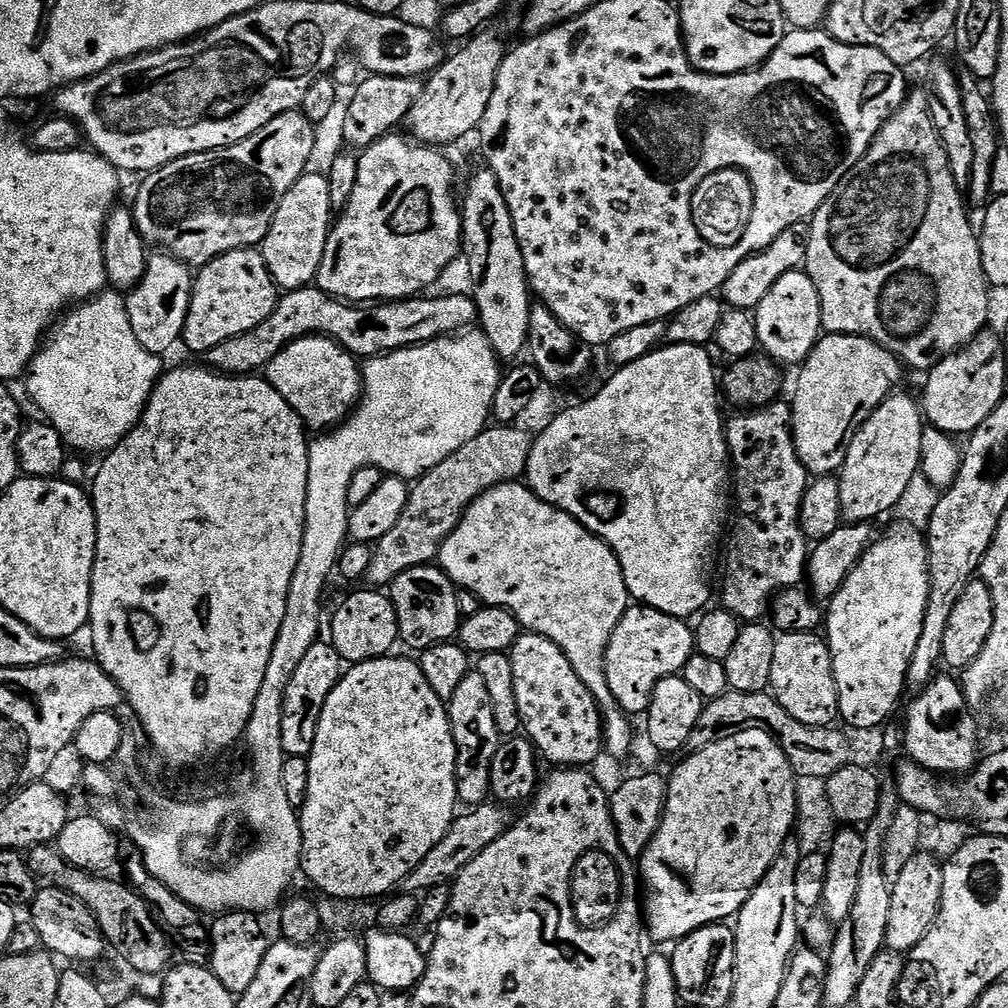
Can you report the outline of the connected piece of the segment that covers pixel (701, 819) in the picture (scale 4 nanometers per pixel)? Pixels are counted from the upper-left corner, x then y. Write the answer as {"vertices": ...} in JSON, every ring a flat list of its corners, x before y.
{"vertices":[[741,728,726,739,685,757,676,773,667,777,668,801,664,803,664,818,656,837,638,860,640,876,644,879,643,919,647,931,648,928,652,931,658,943,668,945,707,924,735,917,797,826,798,777,782,746,765,728]]}

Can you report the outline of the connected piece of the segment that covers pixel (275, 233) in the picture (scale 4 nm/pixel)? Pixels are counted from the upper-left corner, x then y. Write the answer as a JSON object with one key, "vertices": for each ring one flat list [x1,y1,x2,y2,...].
{"vertices":[[305,172,294,186,290,186,290,194,282,198,282,206,278,206,278,214,274,214,274,222,258,248,264,255,277,289,293,292,309,287,315,281,326,254,328,234,333,227,334,209,328,177]]}

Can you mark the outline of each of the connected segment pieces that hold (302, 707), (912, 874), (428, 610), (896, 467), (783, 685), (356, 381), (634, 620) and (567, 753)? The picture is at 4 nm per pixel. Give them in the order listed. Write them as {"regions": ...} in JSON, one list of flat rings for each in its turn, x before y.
{"regions":[[[317,642,314,646,310,646,309,652,298,665,298,670,294,670,294,678,290,678,290,686,286,686,286,698,282,706,282,746,285,757,306,758,312,753,318,722,322,718,322,708,326,706,326,698,330,698,334,686,338,686,345,671,346,661,330,642]],[[923,850,911,855,903,870,891,881,890,922,886,926,885,945,893,952,907,954,926,938,934,926,942,902,944,870,941,861,932,852]],[[439,566,408,568,404,572,396,572,394,578,396,581,392,584,390,599,398,618,400,640,417,650,433,648,436,644,449,643,459,633,462,617,458,604,459,591,448,575,444,573,443,568]],[[893,394,883,400,858,430,846,462,840,467,840,515,848,524,876,522,883,512,892,512,906,486,921,471,922,434,926,417,921,405,908,396]],[[786,632,774,646,774,667,770,670,770,692,776,700,798,722,815,728,830,728,840,715,840,691,836,685,834,662,827,643,814,632]],[[304,336,286,345,268,363,266,379,309,429,332,430,344,424,356,411,364,391,364,377,357,357,328,336]],[[647,606,629,607,618,622,606,652,606,682,610,682,610,694,629,717,643,717,658,684,667,676,683,673,686,662,696,652,693,629,684,624,681,617]],[[525,631,516,639,516,645,510,649,514,666,514,694,518,694,518,710,520,722,527,739,531,740,537,753,544,756,552,766,580,768,592,766,604,748,604,725,602,710,596,705,595,698,586,690,582,678,574,674,574,666,566,658,566,654,550,638,542,638,538,634]]]}

